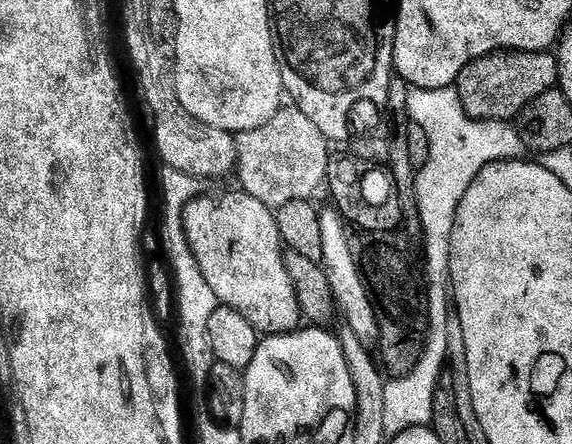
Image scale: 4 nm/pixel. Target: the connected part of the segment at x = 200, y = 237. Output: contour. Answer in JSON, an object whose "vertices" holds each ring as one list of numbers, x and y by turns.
{"vertices":[[243,192,224,194,211,202,205,196,189,201,184,208,184,236,196,257,206,284,216,293,217,303,232,306,264,336,293,333,301,325,302,315,296,290,284,267,282,239,273,211]]}

